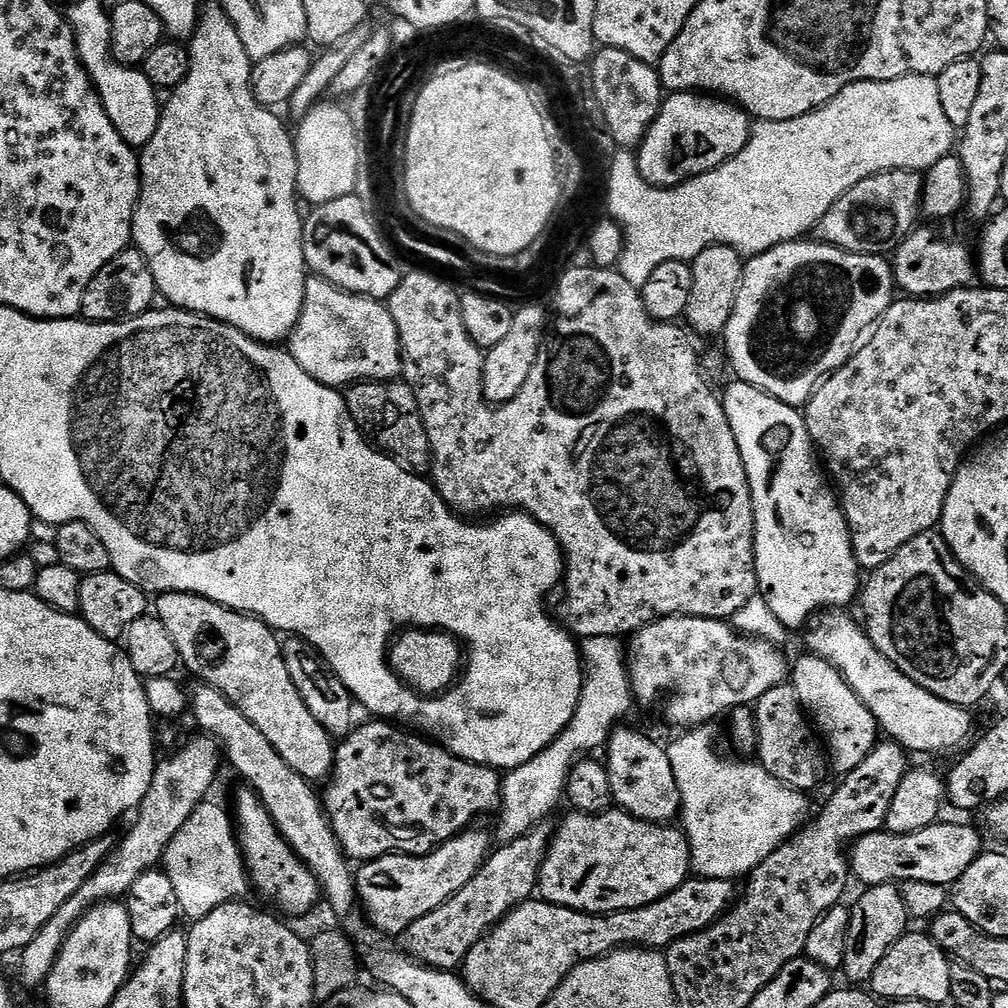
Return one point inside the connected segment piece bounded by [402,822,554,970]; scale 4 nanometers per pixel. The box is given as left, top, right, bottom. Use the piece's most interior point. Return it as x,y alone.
510,876

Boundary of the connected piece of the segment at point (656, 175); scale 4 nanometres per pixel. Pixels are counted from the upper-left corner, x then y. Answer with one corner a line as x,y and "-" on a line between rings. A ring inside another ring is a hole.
699,91
673,92
660,105
659,114
635,153
636,169
647,184
656,188
685,184
736,157
746,146
752,129
748,113
727,98

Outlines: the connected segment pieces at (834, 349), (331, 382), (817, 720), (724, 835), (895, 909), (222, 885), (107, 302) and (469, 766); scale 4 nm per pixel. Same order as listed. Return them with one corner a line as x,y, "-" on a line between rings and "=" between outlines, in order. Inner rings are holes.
793,242
780,244
777,248
771,248
763,252
761,256
753,256
744,265
744,277
740,283
740,289
734,302
734,310
730,314
730,322
724,327
722,341
728,351
728,360
732,363
735,379
746,382
750,386
760,388
766,394
786,402
792,408
803,409
804,405
821,383
828,379
833,372
838,371
853,354
858,345
865,339
866,333
875,325
876,321
884,317
884,312
891,306
894,293
897,291
896,279
892,276
892,265
882,256
863,256
853,252
843,252
829,244
811,242
=
310,278
304,287
304,309
292,327
290,351
294,362
310,374
320,384
328,388
343,390
350,384
358,384
366,380
398,380
401,379
404,367
400,353
398,326
394,326
394,318
390,314
387,303
371,300
369,296
355,296
352,292
341,292
329,280
=
804,654
790,668
790,683
798,690
800,705
808,713
817,733
826,745
826,755
833,773
847,774
869,763
868,755
876,748
878,725
874,714
866,710
862,698
844,681
844,676
830,662
=
701,726
681,731
680,737
667,745
668,757
680,791
679,819
684,820
682,831
688,837
691,871
696,876
736,882
808,823
809,797
778,782
759,762
747,764
747,759
731,760
716,752
714,729
=
879,884
873,888
865,887
864,893
856,900
856,905
851,905
850,930
846,934
846,958
842,975
845,981
856,986
864,986
869,983
878,970
878,962
886,958
886,950
894,946
904,937
910,928
910,917
906,910
904,893
896,884
=
212,803
199,804
194,814
190,814
186,826
174,834
162,861
162,871
174,884
181,913
188,915
192,922
206,918
210,910
231,900
247,897
250,892
248,870
234,831
233,817
=
129,246
122,254
118,254
110,262
106,262
106,266
102,266
102,270
98,270
98,274
94,274
94,282
90,282
90,286
86,286
86,298
82,298
80,316
94,324
114,324
121,320
133,320
135,316
149,311
155,293
154,274
150,274
150,266
146,262
146,258
135,246
=
372,718
369,721
369,724
364,724
361,728
360,725
353,727
352,732
348,736
343,737
335,745
336,763
332,765
332,775
326,781
328,789
322,792
324,810
328,813
328,820
332,824
332,829
338,838
340,848
349,861
357,862
356,860
360,860
359,862
367,862
369,860
376,860
380,856
390,856
393,854
401,856
426,856
432,849
439,848
446,841
459,836
469,826
475,825
472,823
483,812
495,813
499,809
500,795
502,794
504,782
501,773
497,769
488,768
485,764
466,762
462,758
458,758
453,752
447,752
441,744
435,743
431,739
417,734
415,731
405,730
403,727
397,726
395,723
383,718

